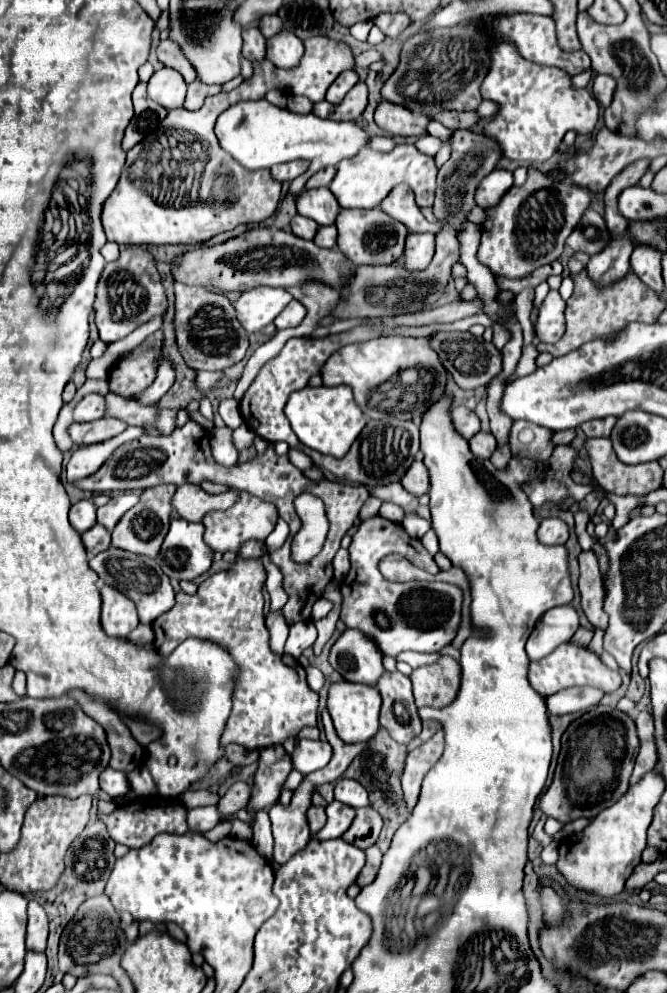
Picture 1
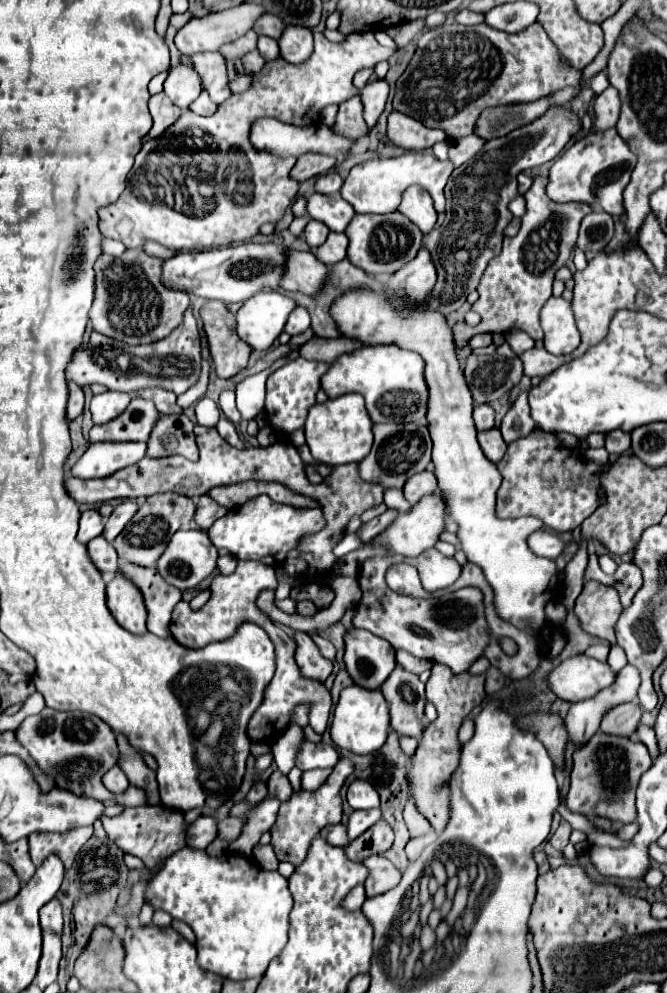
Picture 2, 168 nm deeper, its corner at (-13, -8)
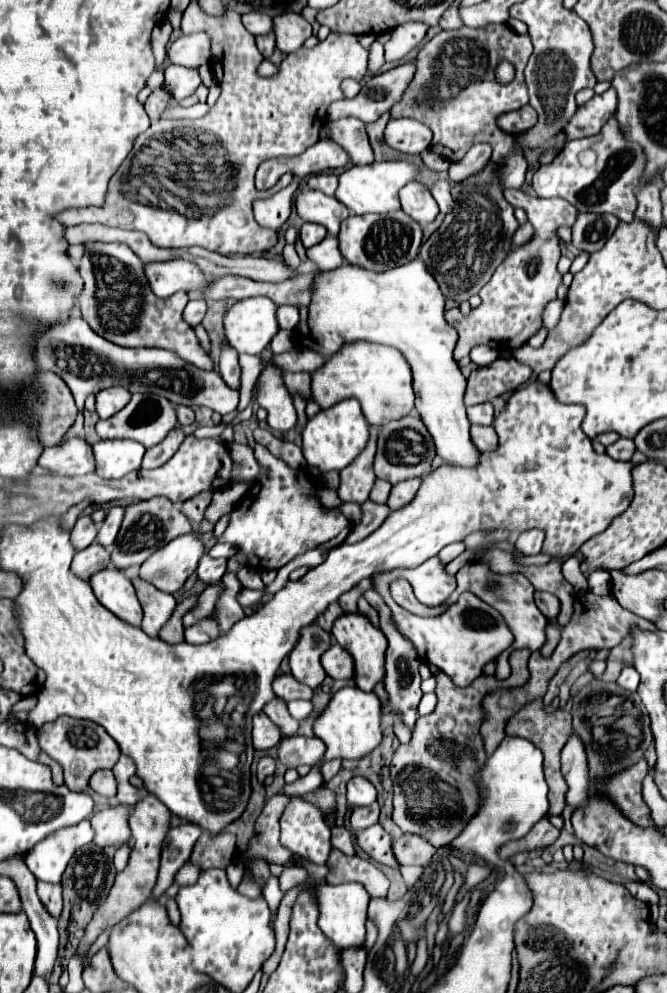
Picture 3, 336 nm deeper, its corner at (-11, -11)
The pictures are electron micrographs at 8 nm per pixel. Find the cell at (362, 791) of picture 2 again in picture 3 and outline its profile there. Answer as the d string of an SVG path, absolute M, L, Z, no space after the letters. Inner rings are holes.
M356 776L348 782L348 804L354 808L358 806L370 806L376 802L376 788L362 776Z

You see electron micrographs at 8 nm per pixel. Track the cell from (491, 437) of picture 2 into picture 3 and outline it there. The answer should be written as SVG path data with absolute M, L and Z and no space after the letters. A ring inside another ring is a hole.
M472 426L470 434L480 452L490 452L498 446L498 434L494 426Z

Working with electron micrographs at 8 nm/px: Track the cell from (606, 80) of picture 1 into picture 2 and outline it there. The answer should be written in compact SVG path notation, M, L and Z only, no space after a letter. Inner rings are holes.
M610 85L604 93L600 93L594 99L594 123L592 123L592 131L604 131L604 129L616 127L618 115L620 115L618 91Z

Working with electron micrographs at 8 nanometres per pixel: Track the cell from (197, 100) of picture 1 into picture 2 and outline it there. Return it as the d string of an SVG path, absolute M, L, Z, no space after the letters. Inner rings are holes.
M204 89L202 90L199 97L190 105L190 110L201 114L202 116L210 116L214 114L218 108L217 104L214 104Z

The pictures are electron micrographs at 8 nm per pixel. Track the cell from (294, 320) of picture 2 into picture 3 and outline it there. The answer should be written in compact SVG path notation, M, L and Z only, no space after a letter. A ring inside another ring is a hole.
M280 306L278 310L278 324L284 330L294 330L298 324L298 308L294 306Z

